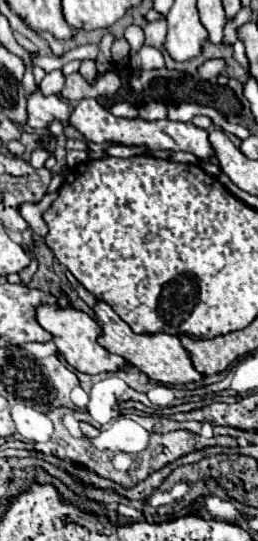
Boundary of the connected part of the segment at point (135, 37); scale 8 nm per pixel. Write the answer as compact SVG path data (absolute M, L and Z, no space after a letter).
M131 24L131 26L125 28L125 38L127 38L127 42L131 44L131 54L137 52L137 50L143 46L143 40L145 40L143 30L141 30L139 26L135 26L135 24Z

